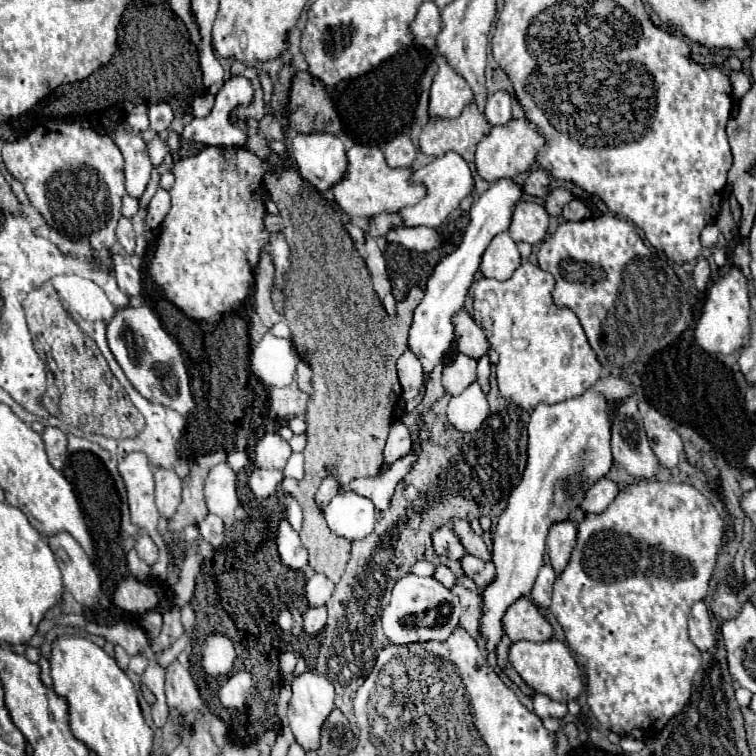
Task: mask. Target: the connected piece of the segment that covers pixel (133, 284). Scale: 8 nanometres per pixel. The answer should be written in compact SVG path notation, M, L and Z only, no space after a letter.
M112 251L112 263L114 263L114 275L118 281L118 287L128 295L140 295L140 273L132 267L124 251Z

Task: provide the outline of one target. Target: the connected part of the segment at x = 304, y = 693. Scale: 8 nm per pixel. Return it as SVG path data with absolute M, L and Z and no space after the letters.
M306 669L292 681L292 697L288 701L288 725L296 737L296 743L304 749L318 749L320 729L330 711L334 709L334 685L328 677L318 675L316 669Z

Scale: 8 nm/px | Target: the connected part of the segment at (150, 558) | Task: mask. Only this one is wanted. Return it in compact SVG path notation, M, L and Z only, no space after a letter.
M140 533L140 537L136 539L134 549L136 549L138 557L142 561L146 561L148 565L154 565L154 561L158 559L158 547L152 543L152 539L146 533Z

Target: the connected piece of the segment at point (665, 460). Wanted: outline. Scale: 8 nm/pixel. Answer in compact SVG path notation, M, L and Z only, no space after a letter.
M646 401L638 403L640 415L644 421L644 429L650 441L650 447L654 455L658 457L662 467L676 467L678 459L682 455L682 439L676 433L676 429L668 423L666 417L662 417L654 407L650 407Z

